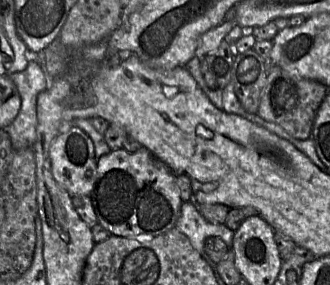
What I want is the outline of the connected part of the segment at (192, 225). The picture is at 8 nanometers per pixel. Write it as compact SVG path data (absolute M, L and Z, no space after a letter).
M185 201L181 205L180 215L175 226L189 239L193 248L201 255L205 254L204 244L211 236L220 237L231 249L234 231L224 224L213 224L207 221L193 201Z

